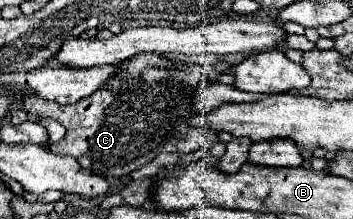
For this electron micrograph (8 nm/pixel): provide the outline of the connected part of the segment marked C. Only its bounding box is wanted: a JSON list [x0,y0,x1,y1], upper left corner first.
[23,53,233,177]

